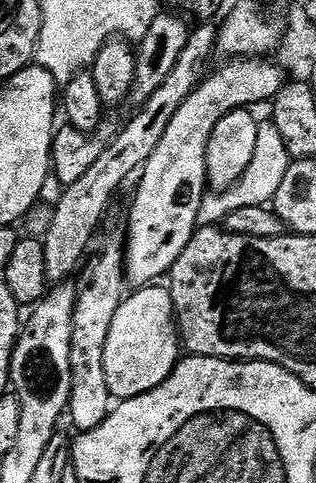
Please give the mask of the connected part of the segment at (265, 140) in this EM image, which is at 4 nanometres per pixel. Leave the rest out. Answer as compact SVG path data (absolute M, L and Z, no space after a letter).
M262 122L258 125L255 153L248 168L229 188L211 191L203 195L202 205L198 211L198 228L218 226L225 221L228 214L236 210L244 210L244 206L266 206L271 203L284 179L284 174L292 163L292 158L284 146L284 138L280 138L280 130L276 130L273 122Z

